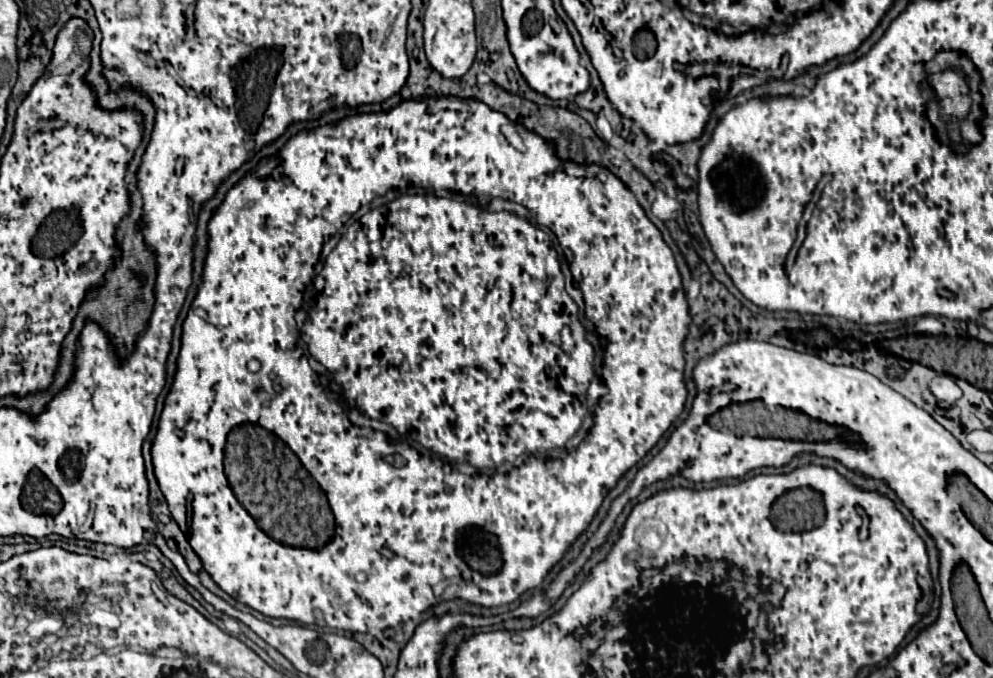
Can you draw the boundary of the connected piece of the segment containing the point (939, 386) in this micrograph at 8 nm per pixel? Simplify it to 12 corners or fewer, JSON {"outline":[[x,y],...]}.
{"outline":[[937,375],[931,391],[937,399],[955,403],[963,395],[951,375]]}

